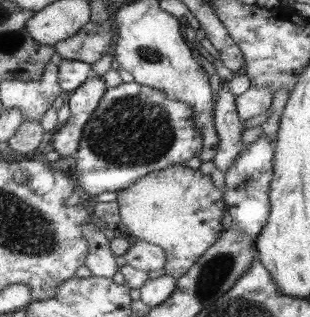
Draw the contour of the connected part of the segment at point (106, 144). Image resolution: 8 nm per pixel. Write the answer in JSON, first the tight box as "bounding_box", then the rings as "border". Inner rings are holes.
{"bounding_box":[75,82,203,198],"border":[[[137,82],[121,83],[108,87],[102,101],[86,124],[82,141],[75,153],[75,175],[85,198],[98,196],[105,191],[120,191],[130,187],[151,172],[170,168],[177,163],[185,164],[191,157],[203,153],[202,133],[193,119],[194,109],[184,101],[171,99],[164,91]]]}

